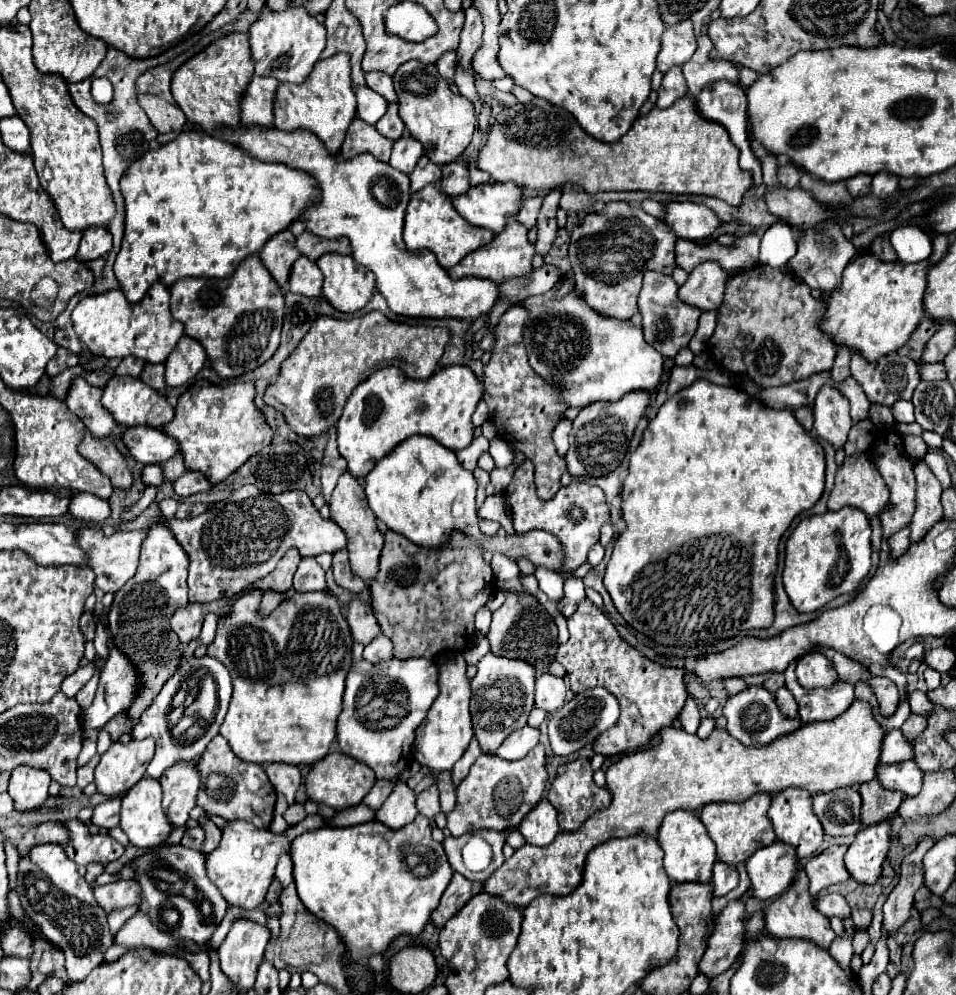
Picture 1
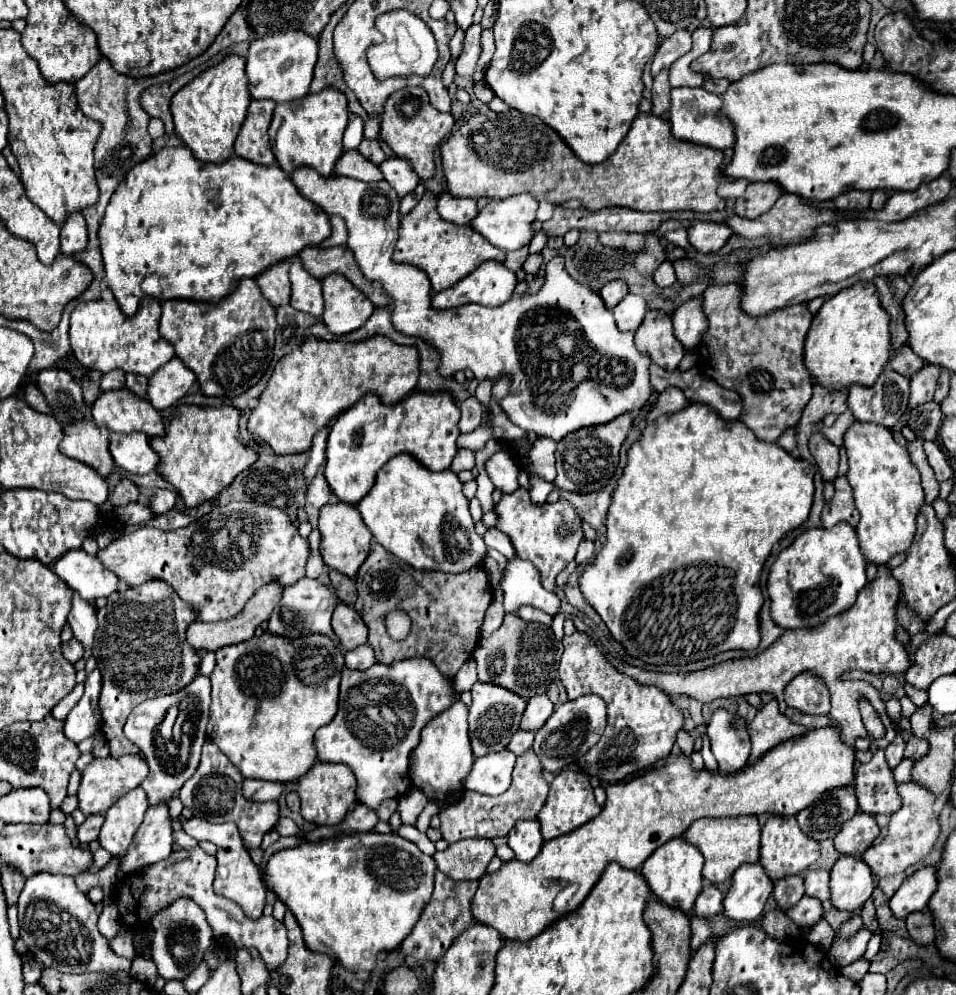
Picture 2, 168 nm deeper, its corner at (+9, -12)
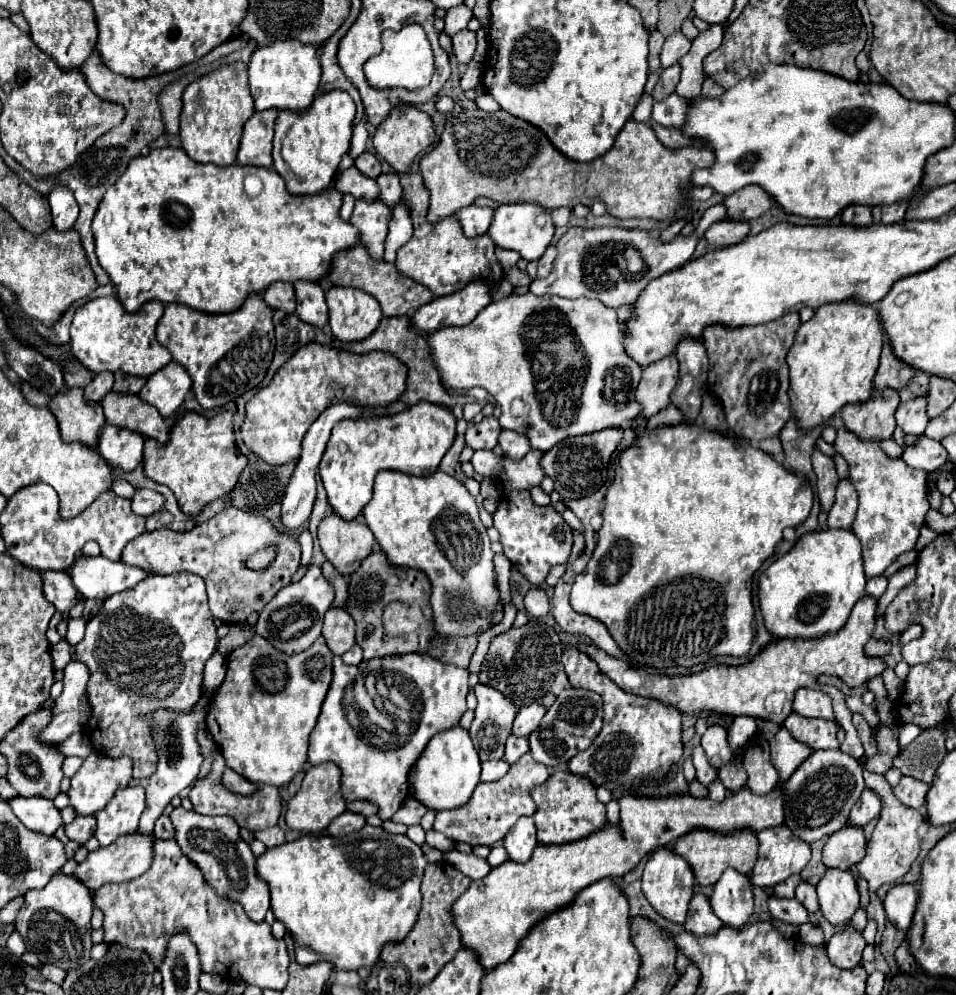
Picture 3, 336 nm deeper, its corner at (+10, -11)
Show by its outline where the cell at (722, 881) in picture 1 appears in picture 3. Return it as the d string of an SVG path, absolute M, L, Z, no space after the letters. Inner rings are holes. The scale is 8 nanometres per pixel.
M694 894L694 898L690 900L688 918L684 922L684 928L686 928L686 932L690 932L694 936L712 936L722 928L720 920L716 920L716 916L712 916L712 908L710 908L706 896Z

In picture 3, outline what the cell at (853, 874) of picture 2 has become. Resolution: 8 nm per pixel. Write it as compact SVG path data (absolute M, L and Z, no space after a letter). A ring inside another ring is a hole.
M826 870L824 878L818 884L818 902L820 912L830 924L848 924L858 904L856 878L850 870Z

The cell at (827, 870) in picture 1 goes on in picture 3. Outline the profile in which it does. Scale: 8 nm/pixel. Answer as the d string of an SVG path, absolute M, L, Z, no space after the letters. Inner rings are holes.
M802 882L798 888L796 888L796 900L800 900L800 904L812 914L818 910L818 900L816 900L816 888Z

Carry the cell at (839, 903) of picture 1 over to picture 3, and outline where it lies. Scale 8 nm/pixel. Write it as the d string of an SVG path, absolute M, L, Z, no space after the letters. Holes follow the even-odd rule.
M768 898L768 912L772 918L782 920L786 924L806 924L808 922L808 912L804 912L804 906L798 900L786 900L786 898Z

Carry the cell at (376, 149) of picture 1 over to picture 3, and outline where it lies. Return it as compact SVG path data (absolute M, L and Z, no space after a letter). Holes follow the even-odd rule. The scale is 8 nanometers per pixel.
M348 168L344 170L336 182L334 188L342 194L350 194L356 200L366 200L366 202L374 202L378 196L378 188L376 188L376 180L368 180L366 176L360 176L360 172L356 172L356 168Z

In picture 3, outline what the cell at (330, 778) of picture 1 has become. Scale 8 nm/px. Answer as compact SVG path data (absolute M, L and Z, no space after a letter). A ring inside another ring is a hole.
M318 764L308 768L300 790L296 792L294 798L288 800L288 810L286 810L286 824L292 830L298 832L320 832L328 828L328 824L346 810L346 802L340 796L340 768L334 764Z

